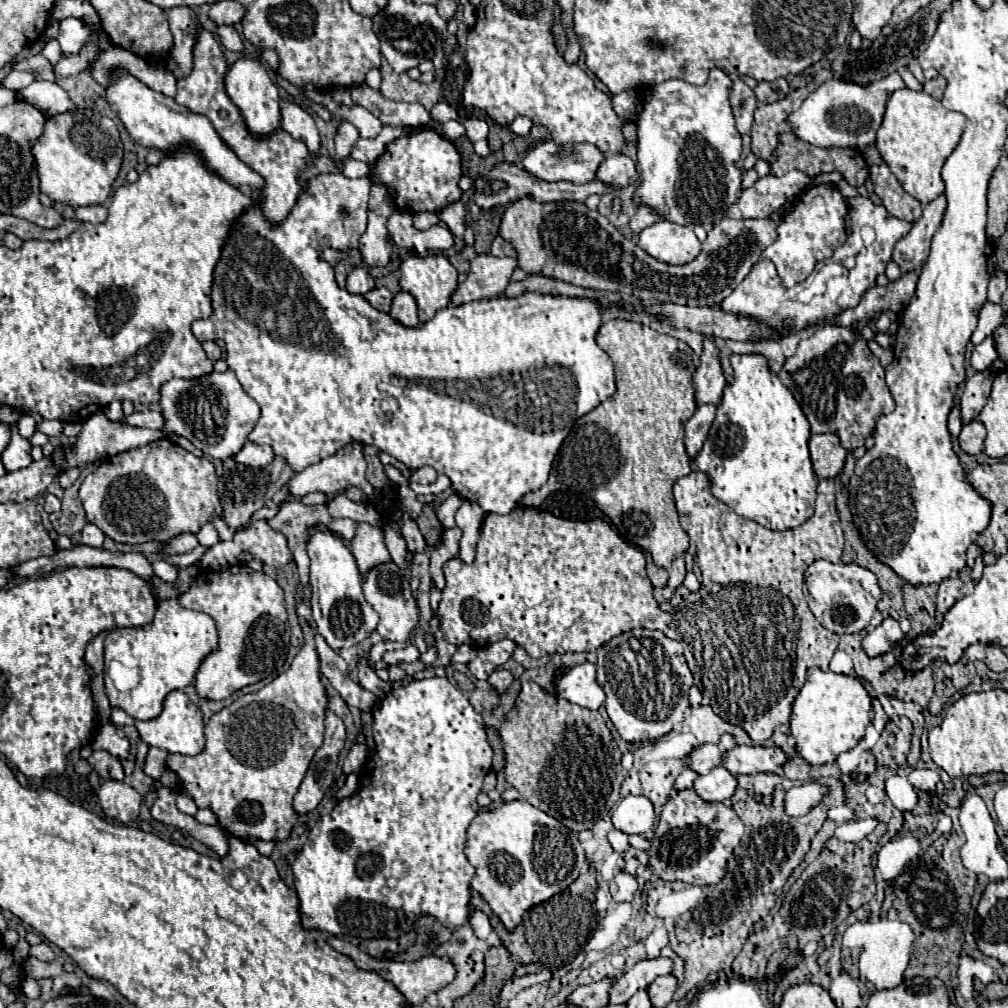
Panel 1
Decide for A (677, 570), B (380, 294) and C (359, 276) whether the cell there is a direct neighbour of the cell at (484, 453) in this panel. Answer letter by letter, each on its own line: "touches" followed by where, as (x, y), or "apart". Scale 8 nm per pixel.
A: apart
B: touches (373, 306)
C: touches (353, 293)

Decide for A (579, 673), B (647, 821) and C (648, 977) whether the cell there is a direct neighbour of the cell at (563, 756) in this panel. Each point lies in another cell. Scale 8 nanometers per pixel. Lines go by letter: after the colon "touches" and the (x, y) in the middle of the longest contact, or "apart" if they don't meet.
A: touches (575, 704)
B: touches (613, 807)
C: apart

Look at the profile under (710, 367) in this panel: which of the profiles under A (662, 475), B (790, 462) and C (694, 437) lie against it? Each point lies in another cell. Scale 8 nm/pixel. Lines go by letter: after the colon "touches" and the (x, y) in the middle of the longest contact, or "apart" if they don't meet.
A: touches (694, 384)
B: touches (722, 392)
C: touches (708, 402)

